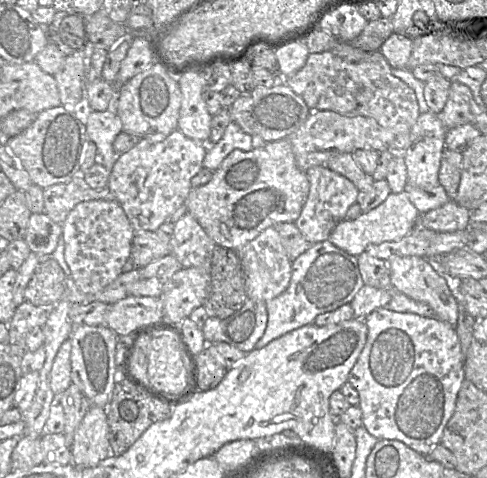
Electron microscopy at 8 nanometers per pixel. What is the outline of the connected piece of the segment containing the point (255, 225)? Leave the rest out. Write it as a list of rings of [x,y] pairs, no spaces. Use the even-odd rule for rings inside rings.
[[[283,138],[248,152],[234,149],[213,172],[208,183],[191,189],[184,204],[216,245],[237,250],[270,226],[294,223],[307,200],[309,188],[307,175],[298,168],[290,142]]]

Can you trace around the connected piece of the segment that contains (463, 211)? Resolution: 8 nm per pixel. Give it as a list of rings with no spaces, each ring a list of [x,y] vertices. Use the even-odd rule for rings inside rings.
[[[450,200],[440,208],[421,214],[419,224],[436,232],[464,231],[470,226],[469,209]]]

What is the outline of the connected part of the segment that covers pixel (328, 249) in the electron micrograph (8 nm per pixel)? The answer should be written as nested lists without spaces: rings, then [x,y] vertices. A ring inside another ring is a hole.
[[[329,240],[312,244],[293,260],[291,279],[286,290],[266,301],[268,322],[255,348],[260,349],[292,330],[313,323],[320,314],[349,304],[363,286],[357,256],[348,254]]]

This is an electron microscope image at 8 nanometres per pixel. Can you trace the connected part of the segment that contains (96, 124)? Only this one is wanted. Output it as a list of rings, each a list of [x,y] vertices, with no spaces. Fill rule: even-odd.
[[[81,109],[81,122],[86,126],[88,139],[97,147],[96,162],[101,163],[110,173],[119,154],[114,150],[113,143],[122,129],[122,122],[114,109],[93,111]]]

